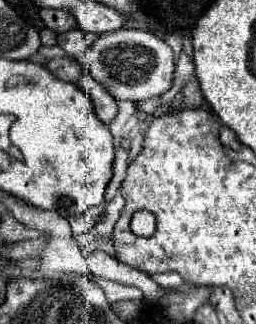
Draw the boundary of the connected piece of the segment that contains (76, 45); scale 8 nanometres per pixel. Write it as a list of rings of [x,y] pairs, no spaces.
[[[75,27],[75,29],[67,31],[67,33],[61,33],[57,43],[69,57],[75,57],[75,59],[81,59],[85,55],[85,51],[87,51],[85,31],[81,31],[81,27]]]

